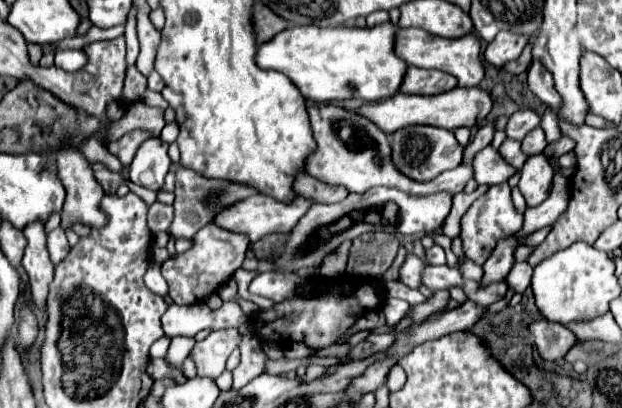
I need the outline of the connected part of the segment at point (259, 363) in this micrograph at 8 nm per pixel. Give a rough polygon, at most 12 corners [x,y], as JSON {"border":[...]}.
{"border":[[257,335],[239,341],[241,361],[231,389],[245,387],[265,373],[267,355]]}

